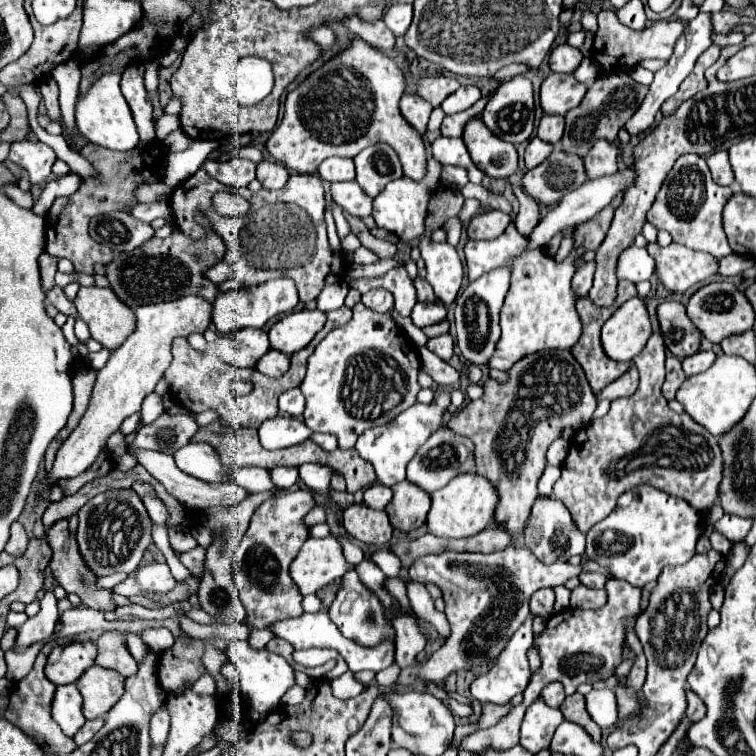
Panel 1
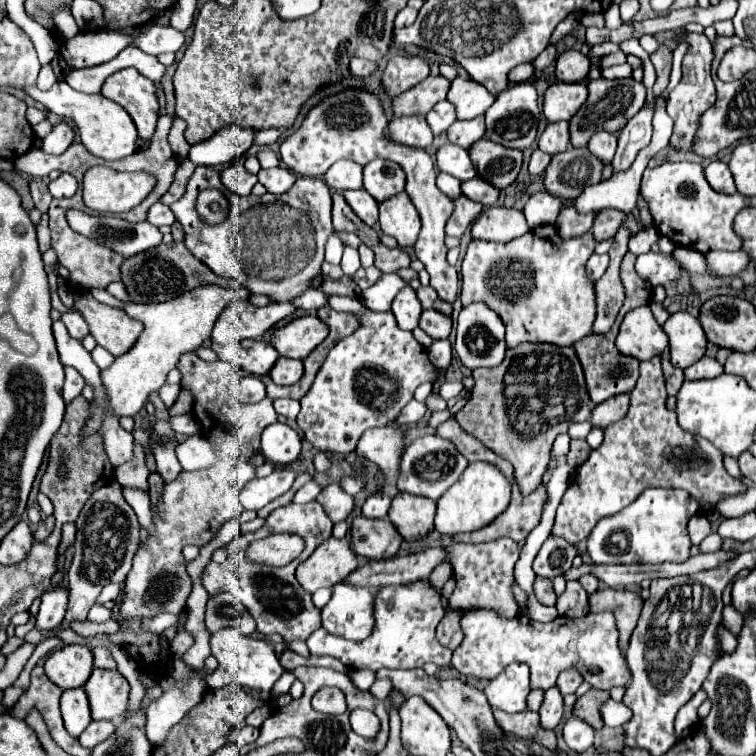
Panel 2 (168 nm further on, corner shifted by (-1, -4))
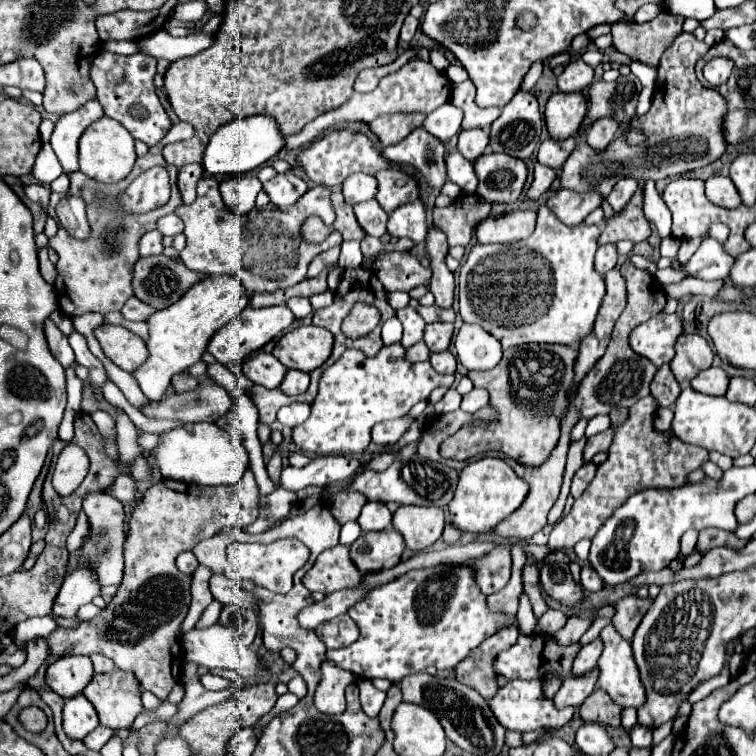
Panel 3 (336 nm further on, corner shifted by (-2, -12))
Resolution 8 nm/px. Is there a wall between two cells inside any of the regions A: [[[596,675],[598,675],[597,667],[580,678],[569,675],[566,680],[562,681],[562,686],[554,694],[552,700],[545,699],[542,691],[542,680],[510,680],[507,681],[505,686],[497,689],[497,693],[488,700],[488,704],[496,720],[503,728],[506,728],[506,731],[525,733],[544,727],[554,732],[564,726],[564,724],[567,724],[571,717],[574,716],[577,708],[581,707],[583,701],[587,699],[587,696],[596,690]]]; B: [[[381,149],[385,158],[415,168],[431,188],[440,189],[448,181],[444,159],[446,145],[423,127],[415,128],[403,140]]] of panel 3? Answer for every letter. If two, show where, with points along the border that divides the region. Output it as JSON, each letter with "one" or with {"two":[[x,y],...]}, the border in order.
{"A":{"two":[[551,700],[557,708],[569,705],[573,705],[576,708]]},"B":"one"}

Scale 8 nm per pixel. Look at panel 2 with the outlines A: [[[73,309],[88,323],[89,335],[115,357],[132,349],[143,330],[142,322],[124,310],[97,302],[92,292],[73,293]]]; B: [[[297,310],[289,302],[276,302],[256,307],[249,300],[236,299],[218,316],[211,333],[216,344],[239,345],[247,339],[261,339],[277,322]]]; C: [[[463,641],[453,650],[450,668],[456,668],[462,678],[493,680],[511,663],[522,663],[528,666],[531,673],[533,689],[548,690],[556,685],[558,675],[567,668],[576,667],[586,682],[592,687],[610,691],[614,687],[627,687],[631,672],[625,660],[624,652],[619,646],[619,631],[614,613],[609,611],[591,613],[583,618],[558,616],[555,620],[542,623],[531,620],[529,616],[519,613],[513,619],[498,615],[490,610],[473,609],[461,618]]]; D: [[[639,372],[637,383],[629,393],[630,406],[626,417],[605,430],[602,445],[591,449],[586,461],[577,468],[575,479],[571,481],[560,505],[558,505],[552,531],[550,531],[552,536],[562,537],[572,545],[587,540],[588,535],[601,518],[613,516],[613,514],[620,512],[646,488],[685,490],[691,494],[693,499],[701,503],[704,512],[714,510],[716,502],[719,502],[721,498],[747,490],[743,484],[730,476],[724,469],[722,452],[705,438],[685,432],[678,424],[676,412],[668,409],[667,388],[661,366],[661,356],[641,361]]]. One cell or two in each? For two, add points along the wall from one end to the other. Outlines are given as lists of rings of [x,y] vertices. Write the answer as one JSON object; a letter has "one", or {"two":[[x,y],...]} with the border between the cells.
{"A":"one","B":"one","C":"one","D":"one"}

